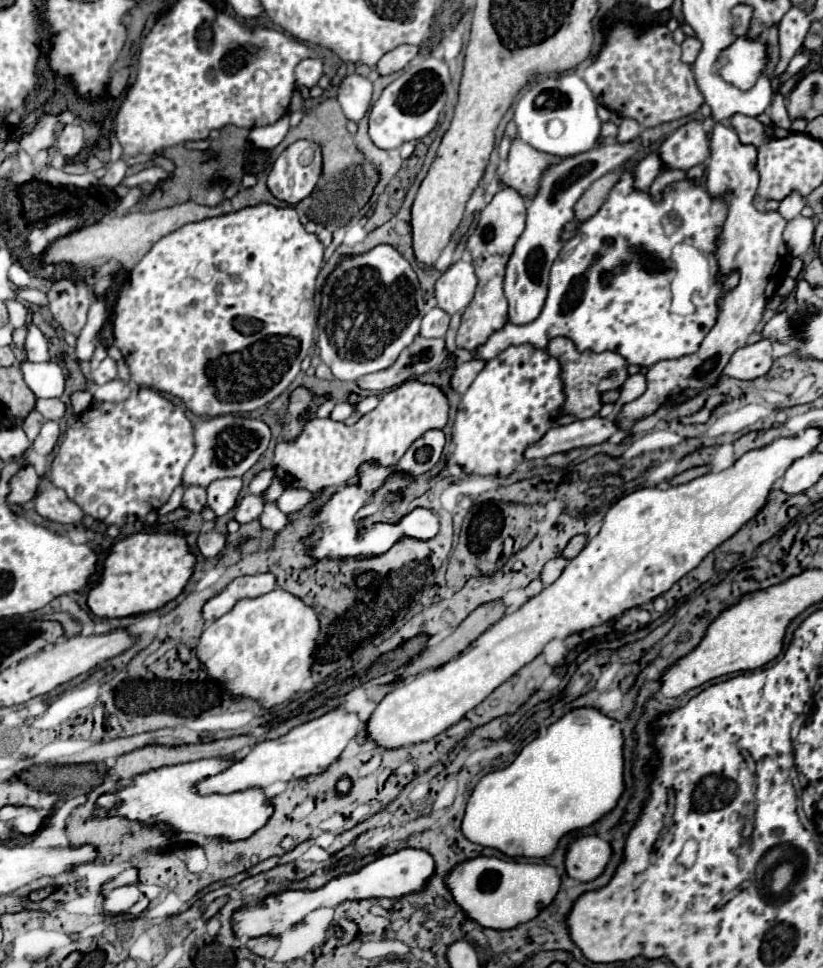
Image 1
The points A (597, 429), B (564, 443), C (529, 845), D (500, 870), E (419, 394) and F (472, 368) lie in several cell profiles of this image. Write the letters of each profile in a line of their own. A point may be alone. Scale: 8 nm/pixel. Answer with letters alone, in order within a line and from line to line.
A B
C
D
E
F

